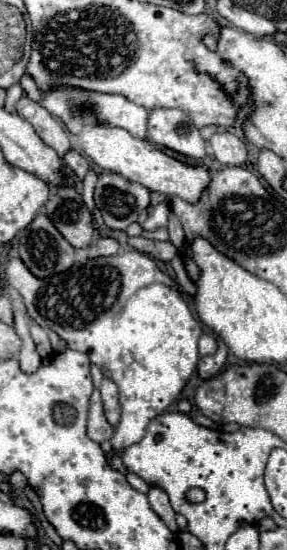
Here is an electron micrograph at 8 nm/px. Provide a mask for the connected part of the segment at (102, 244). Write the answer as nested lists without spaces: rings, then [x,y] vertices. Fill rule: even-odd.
[[[99,238],[89,246],[89,256],[97,258],[97,256],[113,256],[119,250],[119,242],[115,238]]]

